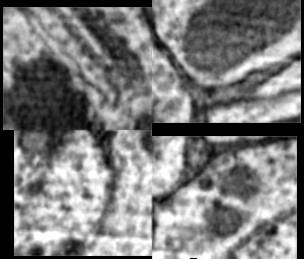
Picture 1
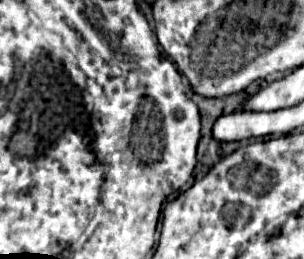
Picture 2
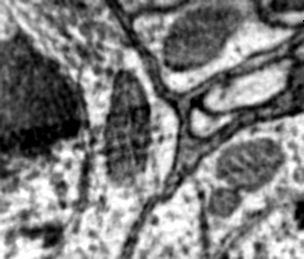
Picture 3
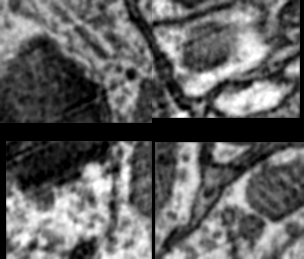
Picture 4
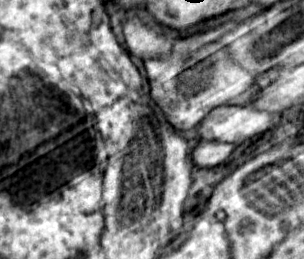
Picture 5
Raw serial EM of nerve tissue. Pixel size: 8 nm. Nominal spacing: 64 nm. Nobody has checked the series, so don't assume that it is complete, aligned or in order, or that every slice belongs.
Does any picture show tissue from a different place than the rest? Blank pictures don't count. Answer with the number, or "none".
none

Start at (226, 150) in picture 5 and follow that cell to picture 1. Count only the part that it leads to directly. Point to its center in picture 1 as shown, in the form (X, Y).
(289, 107)

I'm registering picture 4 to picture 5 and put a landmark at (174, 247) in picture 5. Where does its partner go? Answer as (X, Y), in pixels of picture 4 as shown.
(180, 245)

